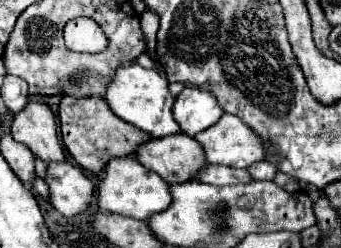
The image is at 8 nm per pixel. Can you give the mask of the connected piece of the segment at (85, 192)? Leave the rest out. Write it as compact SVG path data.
M63 161L49 163L47 185L51 189L51 205L65 217L81 215L93 199L95 185L81 167Z

